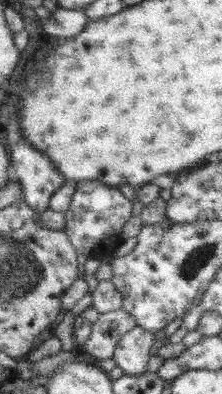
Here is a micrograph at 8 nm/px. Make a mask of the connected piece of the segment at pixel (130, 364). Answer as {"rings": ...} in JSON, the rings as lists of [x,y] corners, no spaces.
{"rings":[[[136,325],[127,336],[120,338],[117,348],[116,363],[129,376],[143,376],[149,372],[151,351],[157,343],[155,334],[143,326]]]}

